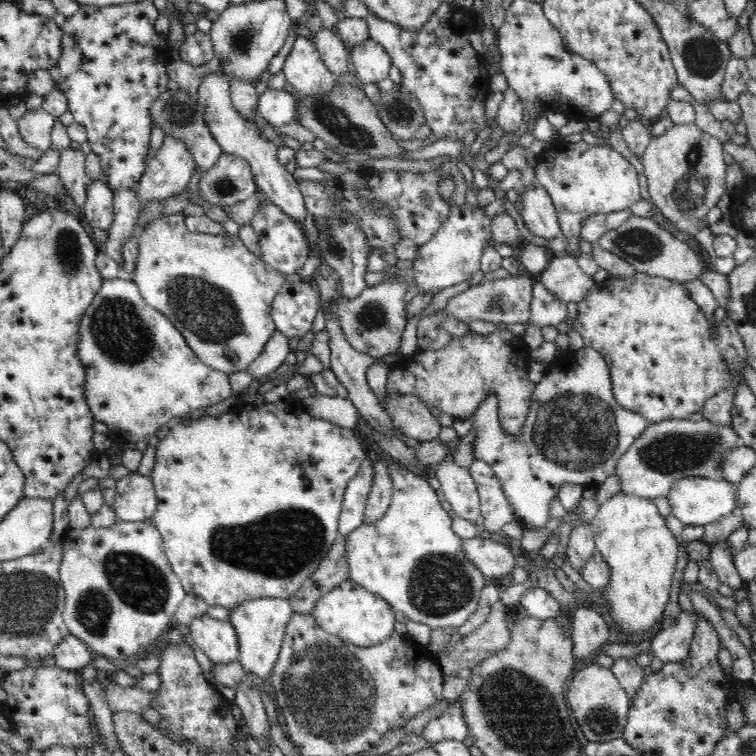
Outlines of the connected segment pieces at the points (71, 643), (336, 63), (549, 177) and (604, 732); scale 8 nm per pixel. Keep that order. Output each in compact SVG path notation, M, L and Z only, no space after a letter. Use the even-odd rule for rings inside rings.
M72 634L54 646L52 656L54 656L54 667L62 670L79 672L92 663L86 643Z
M325 27L316 32L312 38L315 50L326 67L337 75L337 78L347 73L347 52L345 52L344 42Z
M559 138L542 150L536 164L535 181L548 189L553 198L560 232L569 242L566 252L574 258L584 256L580 240L583 237L581 228L587 218L624 210L641 199L636 169L610 144L587 144L583 140L568 142Z
M580 662L568 681L565 696L588 741L598 743L623 737L622 730L627 722L629 696L611 669L597 662L590 666Z

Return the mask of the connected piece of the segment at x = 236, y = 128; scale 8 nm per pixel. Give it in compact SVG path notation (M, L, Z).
M216 73L206 76L199 88L199 103L205 112L206 123L217 140L224 153L236 155L244 159L250 165L251 173L254 177L256 186L261 188L267 196L267 199L284 212L287 217L296 222L296 227L300 227L302 237L308 243L308 228L306 228L306 201L296 178L283 167L277 157L277 146L268 139L261 138L261 134L256 128L247 126L240 116L237 116L236 110L231 103L230 84L226 79L222 79Z

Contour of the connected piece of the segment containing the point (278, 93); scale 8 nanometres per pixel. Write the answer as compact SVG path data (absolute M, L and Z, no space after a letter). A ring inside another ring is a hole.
M267 88L259 96L259 111L262 117L274 127L281 127L298 117L298 103L293 93L284 88Z

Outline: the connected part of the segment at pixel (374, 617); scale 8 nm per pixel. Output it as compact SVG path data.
M352 579L344 580L318 598L311 614L327 633L354 646L378 644L386 640L394 630L394 610L378 594L366 590Z

